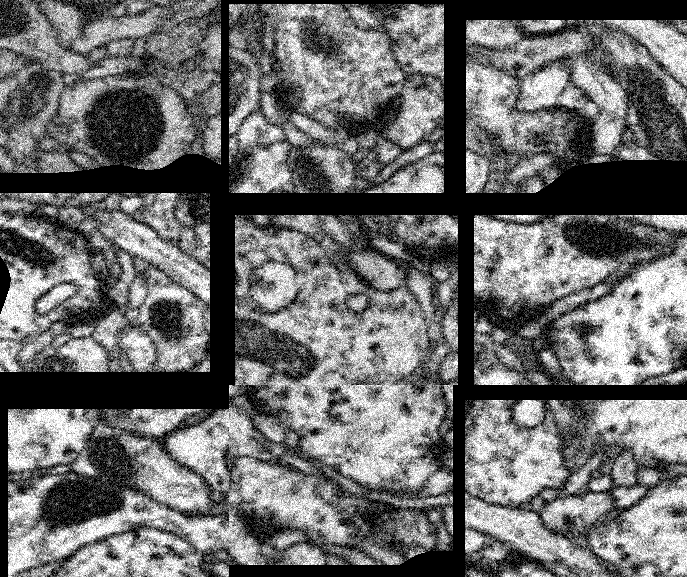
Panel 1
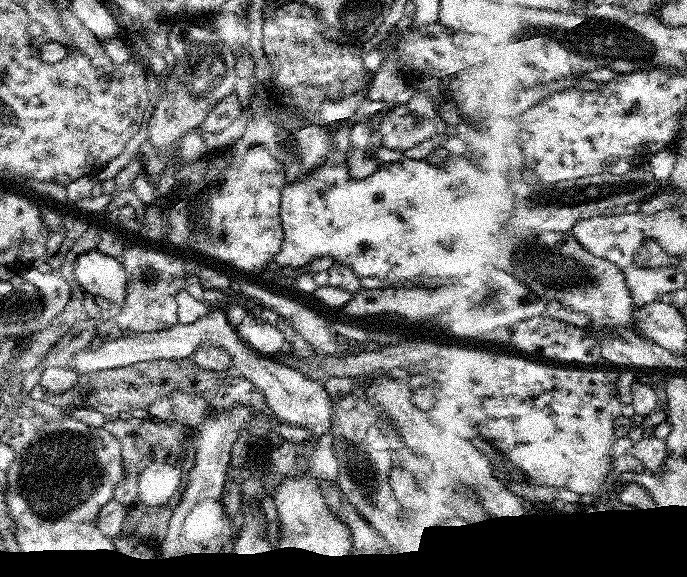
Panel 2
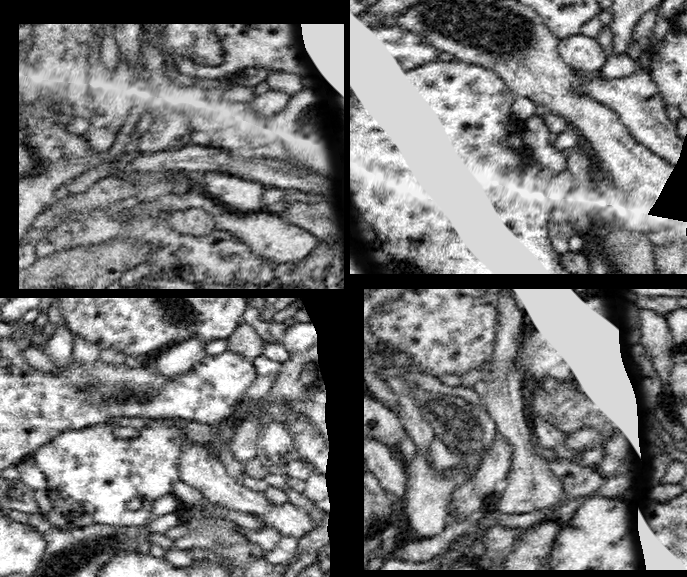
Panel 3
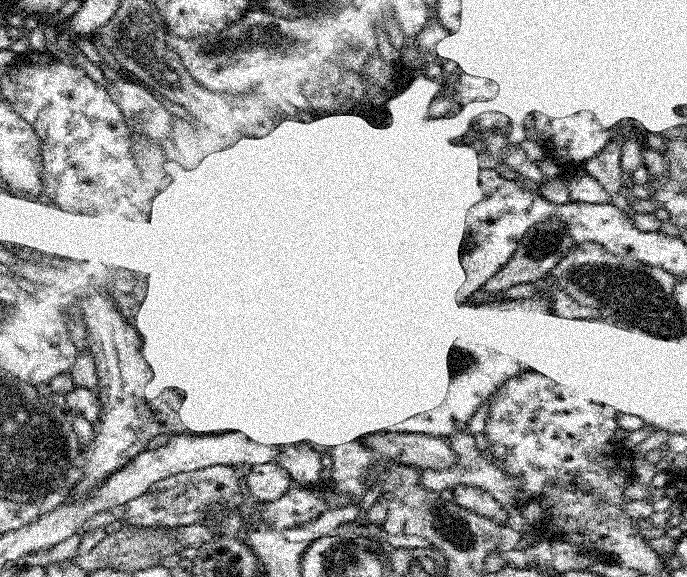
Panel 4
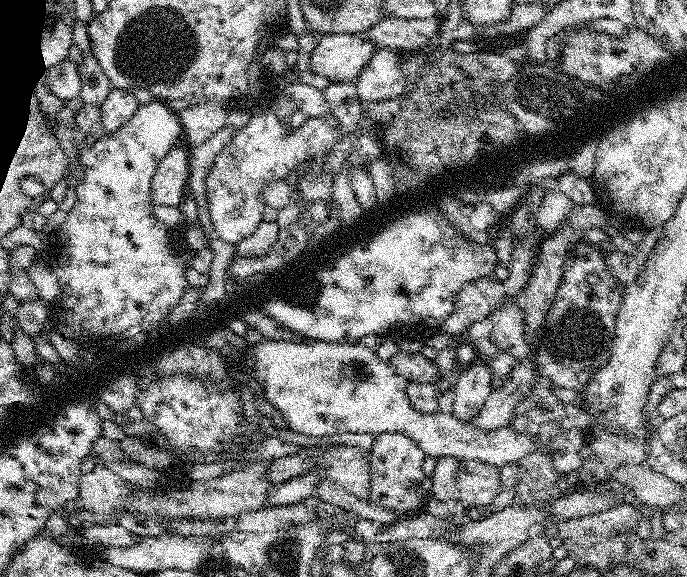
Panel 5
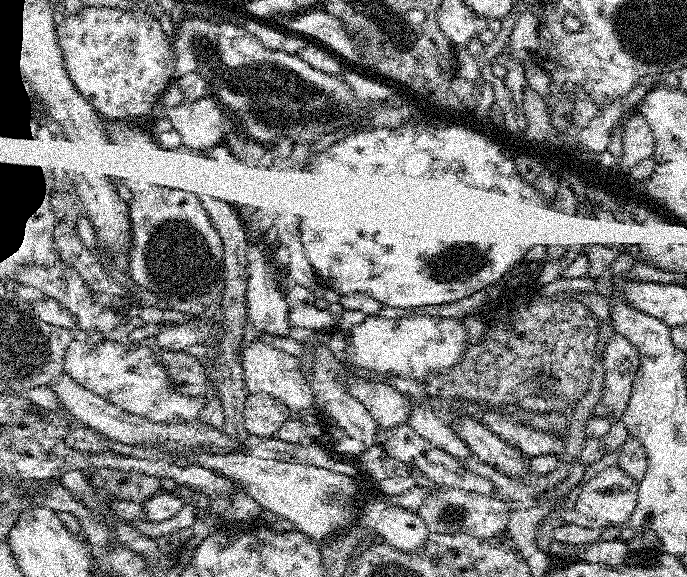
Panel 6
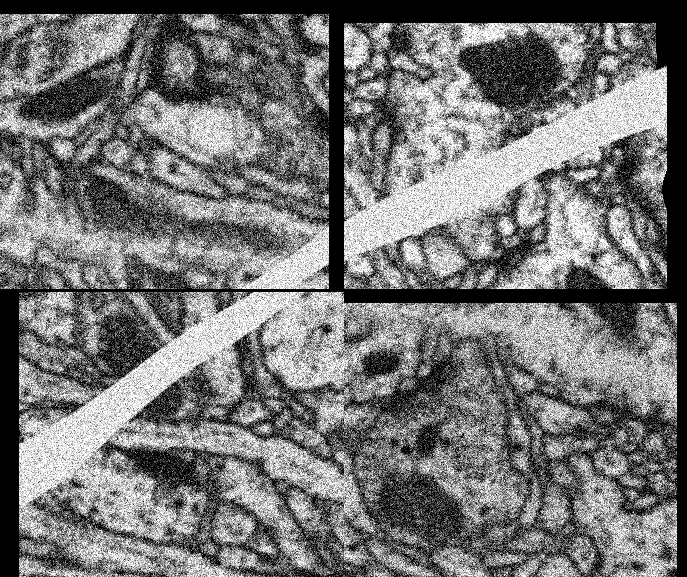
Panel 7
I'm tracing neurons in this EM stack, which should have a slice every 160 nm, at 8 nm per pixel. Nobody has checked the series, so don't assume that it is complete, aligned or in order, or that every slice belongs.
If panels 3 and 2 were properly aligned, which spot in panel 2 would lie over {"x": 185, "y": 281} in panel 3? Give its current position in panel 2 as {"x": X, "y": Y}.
{"x": 209, "y": 420}

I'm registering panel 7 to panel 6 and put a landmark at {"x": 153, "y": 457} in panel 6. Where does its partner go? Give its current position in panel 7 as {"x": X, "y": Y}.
{"x": 132, "y": 567}

